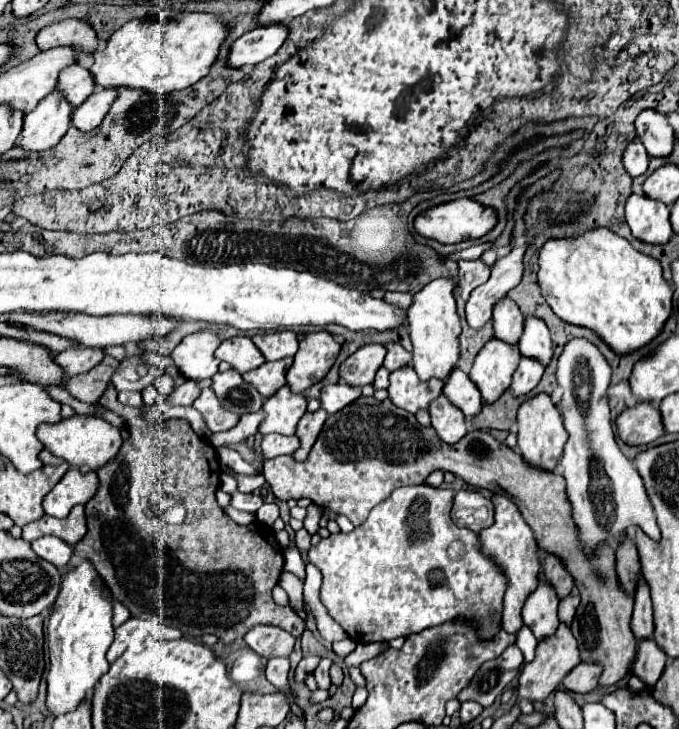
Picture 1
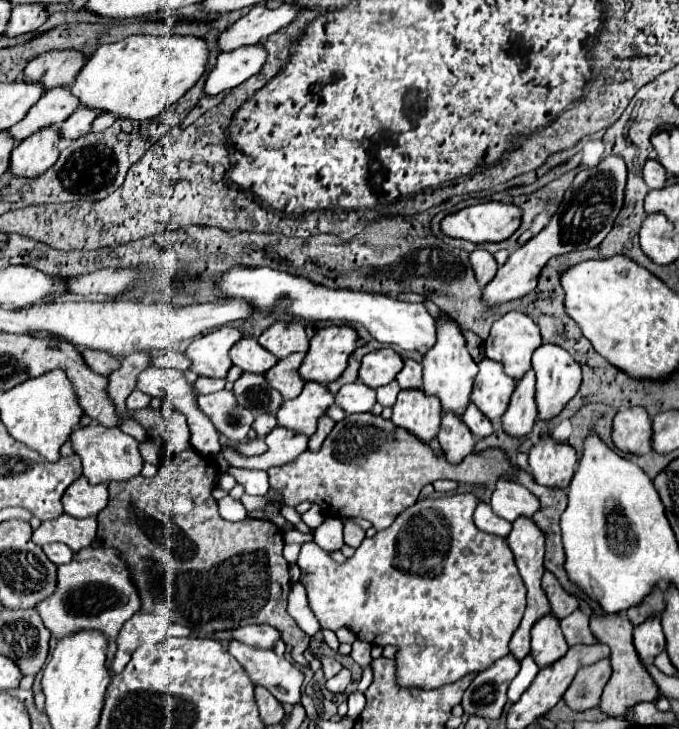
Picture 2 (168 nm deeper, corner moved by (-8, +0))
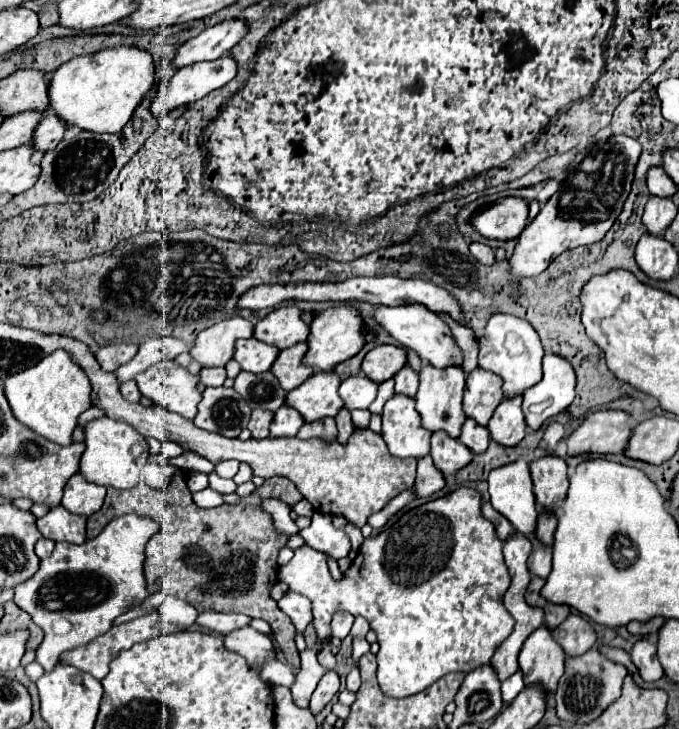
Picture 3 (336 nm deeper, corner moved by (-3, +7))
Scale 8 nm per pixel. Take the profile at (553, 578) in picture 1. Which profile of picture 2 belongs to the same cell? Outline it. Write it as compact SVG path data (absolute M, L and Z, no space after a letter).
M546 571L542 577L542 589L546 591L546 597L552 605L552 613L556 615L556 619L564 619L566 615L578 609L578 599L574 595L568 595L550 571Z

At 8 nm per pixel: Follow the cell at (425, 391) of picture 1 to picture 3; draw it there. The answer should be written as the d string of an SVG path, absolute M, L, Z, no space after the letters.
M395 394L383 408L383 438L387 448L397 458L423 458L429 454L431 432L421 428L421 414L415 410L415 400Z

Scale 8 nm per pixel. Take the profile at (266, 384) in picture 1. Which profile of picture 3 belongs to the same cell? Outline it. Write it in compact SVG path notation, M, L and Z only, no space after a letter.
M299 342L291 348L281 350L277 360L273 362L271 372L275 374L275 378L279 380L285 392L291 392L299 384L303 384L307 376L313 374L313 368L305 368L305 364L301 364L301 358L305 356L305 352L307 352L307 342Z

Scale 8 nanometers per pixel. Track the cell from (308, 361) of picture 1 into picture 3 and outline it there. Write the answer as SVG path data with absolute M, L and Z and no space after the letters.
M339 306L339 308L329 308L329 310L315 314L315 318L311 322L311 334L307 338L309 350L303 358L303 364L311 366L315 372L333 370L337 364L349 360L363 348L365 334L361 334L361 332L363 332L363 320L355 308Z

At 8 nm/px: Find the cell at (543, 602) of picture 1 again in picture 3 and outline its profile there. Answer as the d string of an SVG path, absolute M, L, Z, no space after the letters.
M539 626L523 644L519 654L519 668L525 674L525 684L543 684L553 696L559 678L563 676L565 652L555 642L547 626Z

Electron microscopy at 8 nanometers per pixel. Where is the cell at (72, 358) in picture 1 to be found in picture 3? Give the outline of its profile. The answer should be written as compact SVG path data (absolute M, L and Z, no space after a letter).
M109 344L109 346L103 346L95 352L95 358L99 362L99 366L105 370L105 372L115 372L119 366L123 366L125 362L129 362L133 358L133 354L137 352L137 346L135 344Z

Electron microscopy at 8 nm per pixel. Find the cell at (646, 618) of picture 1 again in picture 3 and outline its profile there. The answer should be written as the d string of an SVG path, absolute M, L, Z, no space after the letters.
M639 638L631 648L631 660L639 668L643 680L653 682L663 676L663 668L657 660L657 646L645 638Z

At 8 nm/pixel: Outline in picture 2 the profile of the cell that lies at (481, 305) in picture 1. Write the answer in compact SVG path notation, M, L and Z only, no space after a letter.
M618 155L604 157L596 167L584 169L576 175L564 199L558 205L558 211L550 219L550 223L534 235L526 245L516 249L506 265L502 265L492 279L490 285L484 287L484 303L486 305L502 305L512 299L524 297L536 289L542 267L558 255L570 251L582 251L590 247L598 247L604 237L610 233L622 205L624 205L624 189L626 189L626 163Z

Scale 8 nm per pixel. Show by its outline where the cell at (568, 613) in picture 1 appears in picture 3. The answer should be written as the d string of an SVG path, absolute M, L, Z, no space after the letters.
M571 612L567 620L553 630L553 638L563 646L567 656L585 654L597 642L593 624L585 616L575 612Z

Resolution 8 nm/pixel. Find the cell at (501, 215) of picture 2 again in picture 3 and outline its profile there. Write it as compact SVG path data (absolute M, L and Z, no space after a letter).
M499 198L491 206L471 216L471 226L485 238L511 240L521 234L527 222L529 208L523 198Z

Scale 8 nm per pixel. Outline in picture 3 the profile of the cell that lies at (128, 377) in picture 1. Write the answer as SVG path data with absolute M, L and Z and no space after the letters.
M163 360L149 370L135 376L135 382L143 396L151 398L155 404L193 420L197 414L197 404L201 400L201 390L197 390L197 376L191 376L177 362Z

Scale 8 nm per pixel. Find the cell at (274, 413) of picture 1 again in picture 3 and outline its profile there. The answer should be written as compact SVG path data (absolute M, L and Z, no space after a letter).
M315 372L287 394L285 406L295 408L305 422L335 416L343 408L343 400L337 394L339 384L341 380L335 372Z

